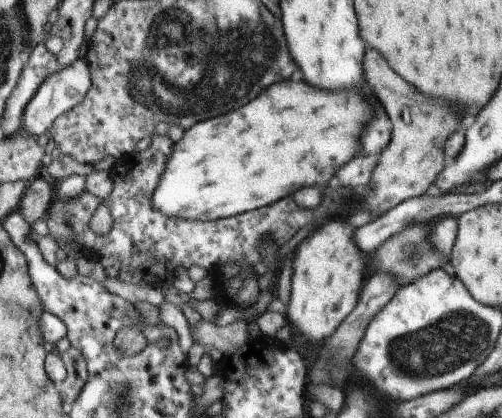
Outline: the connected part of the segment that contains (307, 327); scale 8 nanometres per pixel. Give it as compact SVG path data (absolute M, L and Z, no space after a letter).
M330 221L295 247L290 278L292 291L284 317L293 328L296 325L308 341L318 343L328 339L358 305L368 265L356 245L356 229L348 221Z

